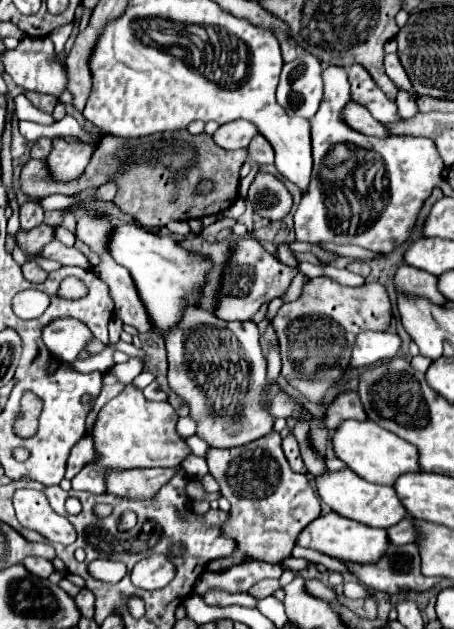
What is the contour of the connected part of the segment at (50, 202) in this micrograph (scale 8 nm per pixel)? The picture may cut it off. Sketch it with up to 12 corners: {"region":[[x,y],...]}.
{"region":[[50,195],[40,201],[46,211],[80,205],[78,197]]}

